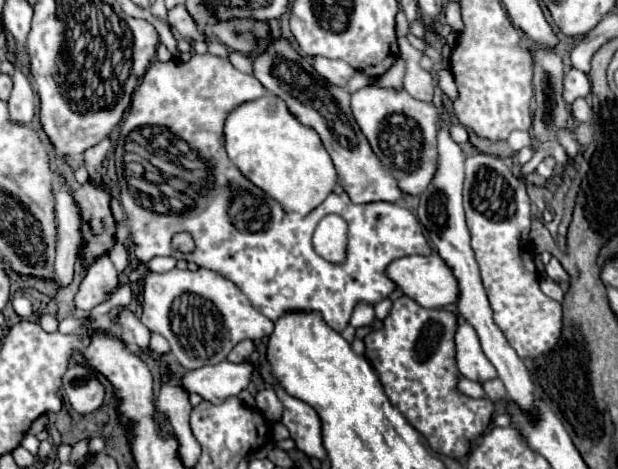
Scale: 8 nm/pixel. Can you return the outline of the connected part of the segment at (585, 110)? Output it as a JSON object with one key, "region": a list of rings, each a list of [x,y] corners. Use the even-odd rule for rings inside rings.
{"region":[[[577,99],[573,105],[573,117],[577,119],[577,121],[589,121],[591,119],[591,105],[587,103],[587,99]]]}

